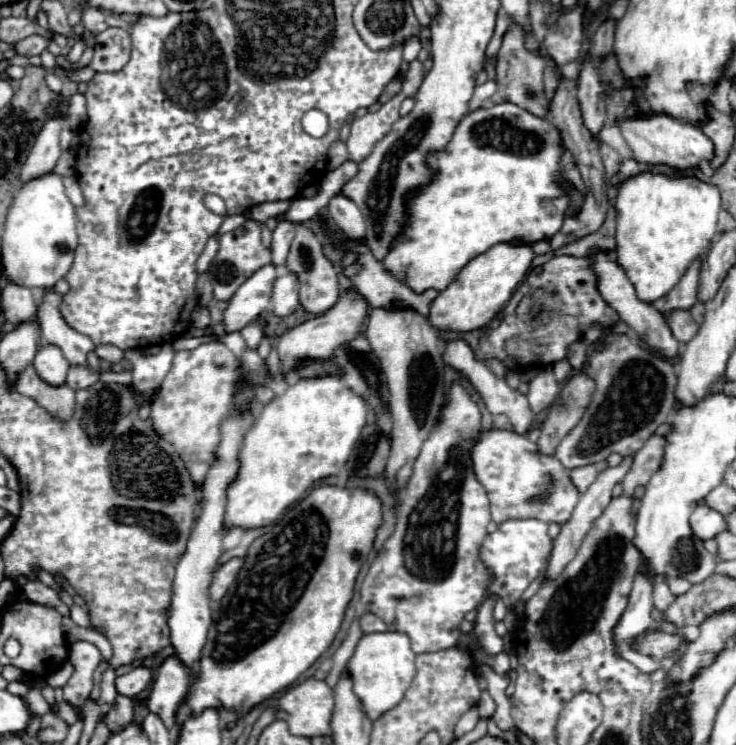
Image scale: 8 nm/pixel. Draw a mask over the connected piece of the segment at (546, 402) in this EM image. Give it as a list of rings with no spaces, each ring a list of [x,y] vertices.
[[[542,367],[536,377],[530,381],[530,391],[528,391],[528,403],[534,413],[542,413],[552,405],[552,401],[560,393],[560,383],[554,377],[552,367]]]

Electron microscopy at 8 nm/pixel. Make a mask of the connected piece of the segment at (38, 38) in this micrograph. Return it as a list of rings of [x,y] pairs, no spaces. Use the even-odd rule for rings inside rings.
[[[30,35],[30,37],[26,37],[26,39],[22,39],[22,41],[18,41],[16,45],[14,45],[14,49],[16,49],[16,53],[18,55],[26,55],[26,57],[38,57],[46,47],[48,47],[48,39],[46,37],[42,37],[42,35]]]

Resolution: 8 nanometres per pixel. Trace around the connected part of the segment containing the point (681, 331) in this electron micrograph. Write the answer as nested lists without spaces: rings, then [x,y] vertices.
[[[674,309],[674,311],[668,311],[664,317],[666,317],[666,323],[668,323],[670,331],[674,333],[674,337],[682,343],[688,343],[698,331],[698,323],[692,319],[690,311]]]

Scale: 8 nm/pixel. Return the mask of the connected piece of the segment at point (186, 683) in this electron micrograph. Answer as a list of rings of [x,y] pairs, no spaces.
[[[170,657],[156,671],[154,687],[146,699],[148,711],[158,715],[168,729],[176,725],[176,711],[190,687],[190,673],[176,657]]]

